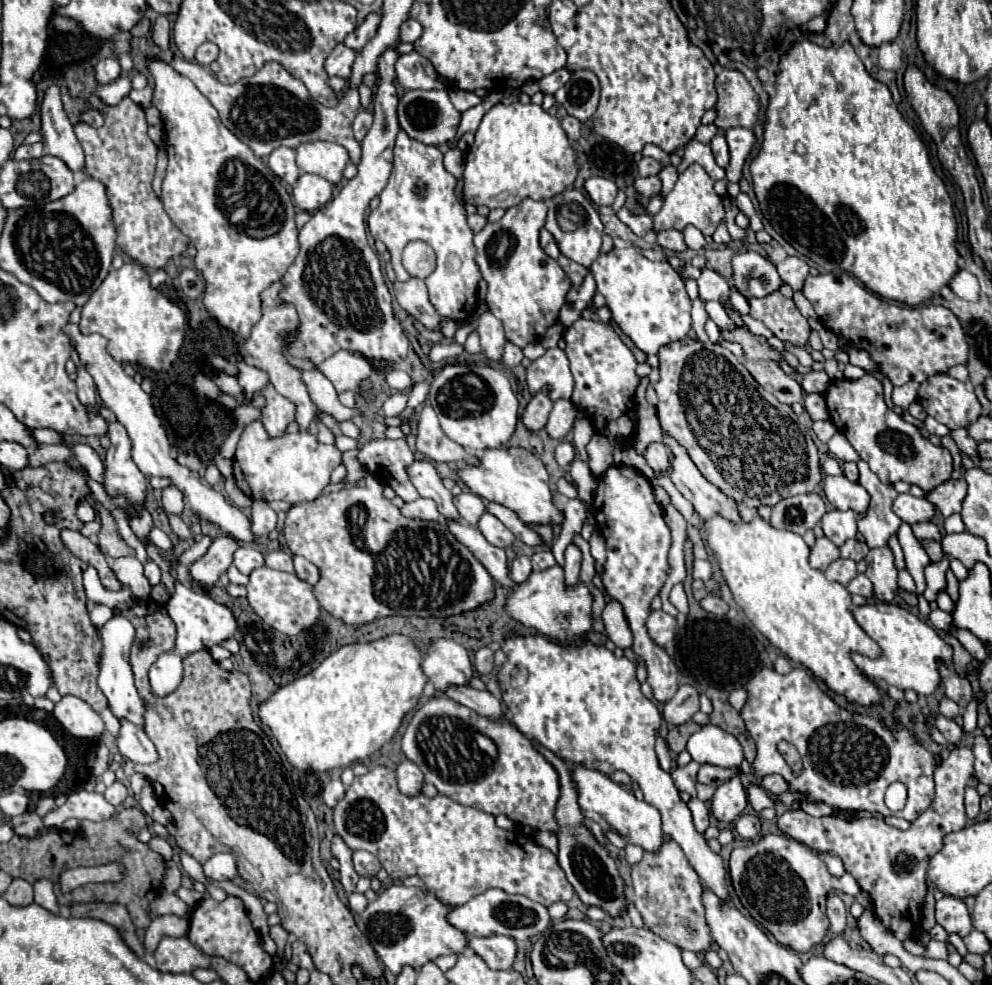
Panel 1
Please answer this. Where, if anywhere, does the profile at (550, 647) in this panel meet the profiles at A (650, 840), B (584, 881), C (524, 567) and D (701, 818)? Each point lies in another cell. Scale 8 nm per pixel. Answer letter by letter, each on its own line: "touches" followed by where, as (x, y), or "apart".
A: touches (659, 814)
B: touches (551, 751)
C: apart
D: touches (693, 820)

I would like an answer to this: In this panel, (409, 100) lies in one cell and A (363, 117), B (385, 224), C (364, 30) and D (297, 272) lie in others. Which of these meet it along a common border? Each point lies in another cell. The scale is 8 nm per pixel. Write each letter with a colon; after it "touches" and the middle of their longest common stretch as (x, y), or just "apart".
A: apart
B: touches (419, 140)
C: apart
D: touches (396, 114)

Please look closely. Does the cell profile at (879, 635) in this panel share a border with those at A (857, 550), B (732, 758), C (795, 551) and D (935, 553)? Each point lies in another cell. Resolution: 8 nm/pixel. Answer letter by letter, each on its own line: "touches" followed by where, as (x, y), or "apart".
A: apart
B: apart
C: touches (859, 653)
D: apart

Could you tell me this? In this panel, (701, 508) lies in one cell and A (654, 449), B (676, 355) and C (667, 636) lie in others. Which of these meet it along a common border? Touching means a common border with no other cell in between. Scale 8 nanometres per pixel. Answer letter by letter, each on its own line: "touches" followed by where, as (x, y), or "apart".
A: touches (670, 455)
B: touches (695, 465)
C: apart

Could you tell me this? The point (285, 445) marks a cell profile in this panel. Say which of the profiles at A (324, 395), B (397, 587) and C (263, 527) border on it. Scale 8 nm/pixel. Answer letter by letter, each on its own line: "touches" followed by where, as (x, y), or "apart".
A: apart
B: touches (307, 501)
C: touches (262, 500)

